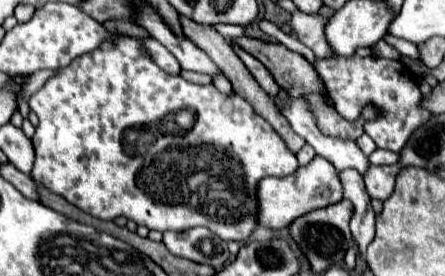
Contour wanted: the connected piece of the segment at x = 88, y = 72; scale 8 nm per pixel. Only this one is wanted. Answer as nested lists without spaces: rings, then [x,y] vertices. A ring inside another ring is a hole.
[[[134,37],[118,39],[118,43],[104,43],[100,49],[74,59],[74,63],[70,63],[70,67],[58,69],[58,73],[52,79],[48,79],[44,83],[44,87],[30,97],[28,105],[40,119],[40,125],[32,137],[32,143],[36,149],[36,161],[34,161],[34,169],[32,169],[34,181],[42,183],[48,191],[64,197],[68,203],[76,205],[78,209],[82,209],[98,219],[106,219],[106,221],[112,221],[116,217],[126,217],[126,219],[132,219],[136,225],[144,225],[148,229],[156,229],[156,231],[186,231],[186,229],[200,225],[200,227],[214,231],[224,241],[236,241],[236,243],[244,245],[258,225],[258,219],[256,219],[258,181],[268,175],[286,177],[298,169],[296,155],[288,151],[288,147],[282,143],[280,135],[270,127],[270,123],[266,123],[260,115],[254,113],[254,109],[248,101],[238,97],[236,93],[224,95],[214,85],[194,85],[194,83],[188,83],[186,79],[182,79],[180,75],[164,73],[156,63],[152,63],[142,53],[140,43]],[[188,109],[192,109],[196,113],[196,121],[194,121],[192,129],[188,129]]]

